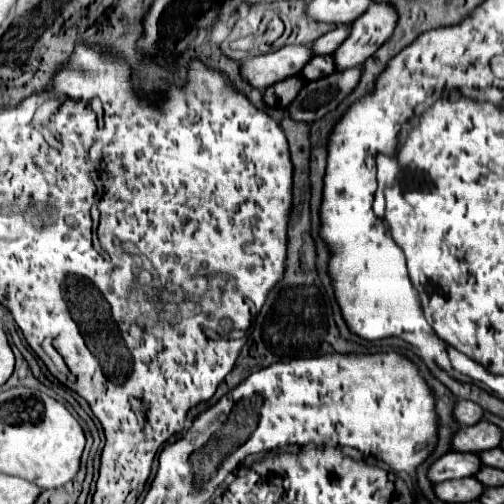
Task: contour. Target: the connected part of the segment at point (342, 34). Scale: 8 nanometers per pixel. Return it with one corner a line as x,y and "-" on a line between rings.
350,24
344,26
336,26
334,30
330,30
328,34
324,34
320,40
314,42
314,54
332,54
346,38
348,38
348,32
350,32

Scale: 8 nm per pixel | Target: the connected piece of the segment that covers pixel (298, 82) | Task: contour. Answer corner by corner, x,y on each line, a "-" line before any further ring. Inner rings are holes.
296,74
290,78
284,78
272,86
268,86
264,90
264,102
268,106
276,106
276,108
286,108
290,104
290,100
294,100
298,96
298,92
302,90
302,86
306,84
306,80

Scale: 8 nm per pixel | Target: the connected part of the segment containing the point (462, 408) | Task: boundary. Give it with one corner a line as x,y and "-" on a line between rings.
460,400
460,402
456,404
456,408
454,408
454,414
456,414
456,418
458,418
460,424
468,424
468,426
472,426
472,424
478,424
478,422
482,420
484,410
482,410
476,402

